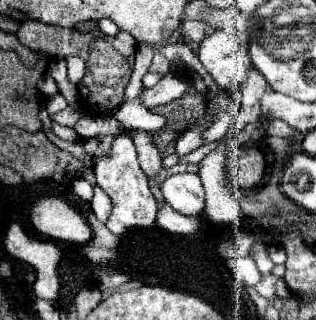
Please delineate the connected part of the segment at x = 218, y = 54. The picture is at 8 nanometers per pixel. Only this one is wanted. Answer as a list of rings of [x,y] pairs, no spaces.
[[[222,27],[206,35],[198,49],[198,59],[224,89],[234,89],[234,83],[240,75],[250,71],[250,59],[246,53],[246,43],[236,33],[230,33]]]

